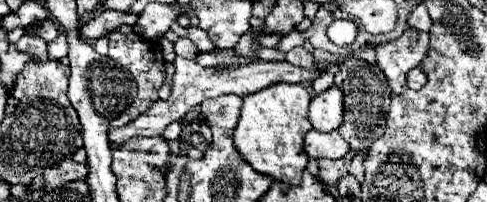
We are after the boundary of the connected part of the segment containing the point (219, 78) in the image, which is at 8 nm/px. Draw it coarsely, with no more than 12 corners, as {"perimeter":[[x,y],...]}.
{"perimeter":[[175,55],[173,93],[109,141],[159,137],[203,99],[313,83],[327,67],[255,61],[215,71]]}

